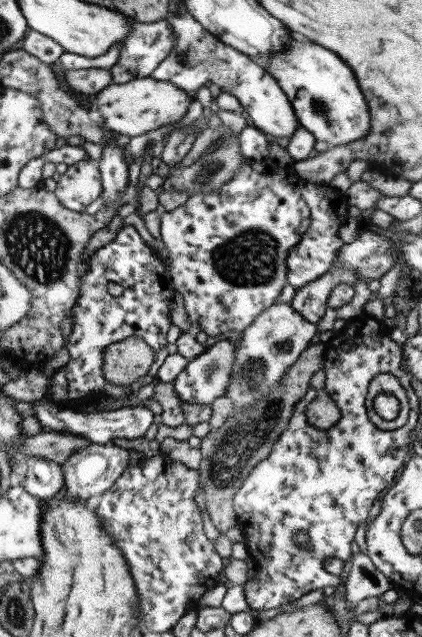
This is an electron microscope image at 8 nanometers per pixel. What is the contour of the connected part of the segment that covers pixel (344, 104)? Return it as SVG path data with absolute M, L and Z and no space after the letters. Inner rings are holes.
M290 37L283 49L266 60L263 69L276 80L293 107L298 125L310 132L314 141L325 141L331 148L370 132L369 109L354 74L328 49Z

